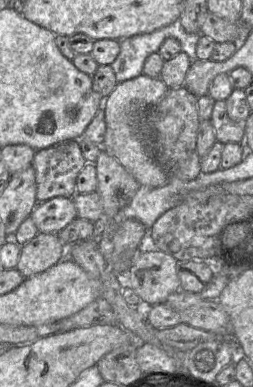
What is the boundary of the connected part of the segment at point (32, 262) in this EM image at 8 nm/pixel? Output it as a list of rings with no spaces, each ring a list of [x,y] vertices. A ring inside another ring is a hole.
[[[40,233],[21,246],[16,269],[24,278],[42,273],[66,257],[67,247],[56,233]]]

